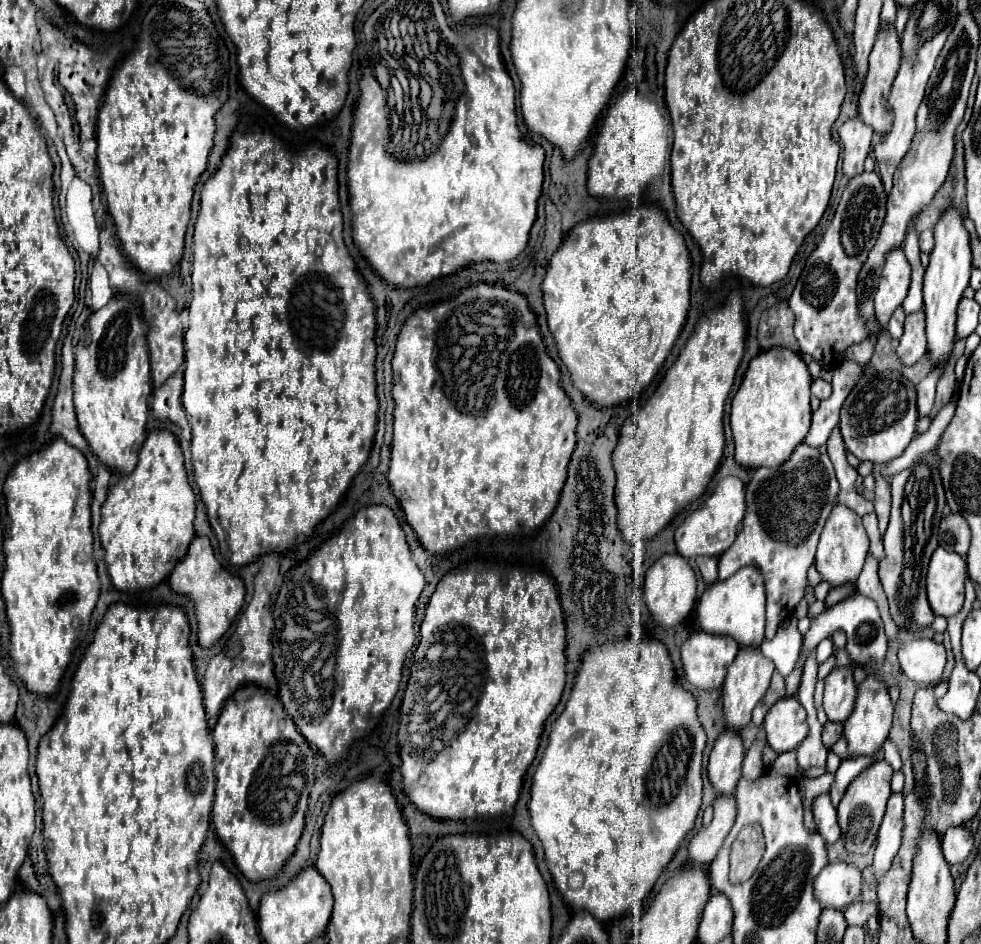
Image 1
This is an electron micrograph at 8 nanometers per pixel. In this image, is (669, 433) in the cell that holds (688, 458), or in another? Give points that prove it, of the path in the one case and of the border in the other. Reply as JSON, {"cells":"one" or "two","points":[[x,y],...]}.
{"cells":"one","points":[[676,451]]}

